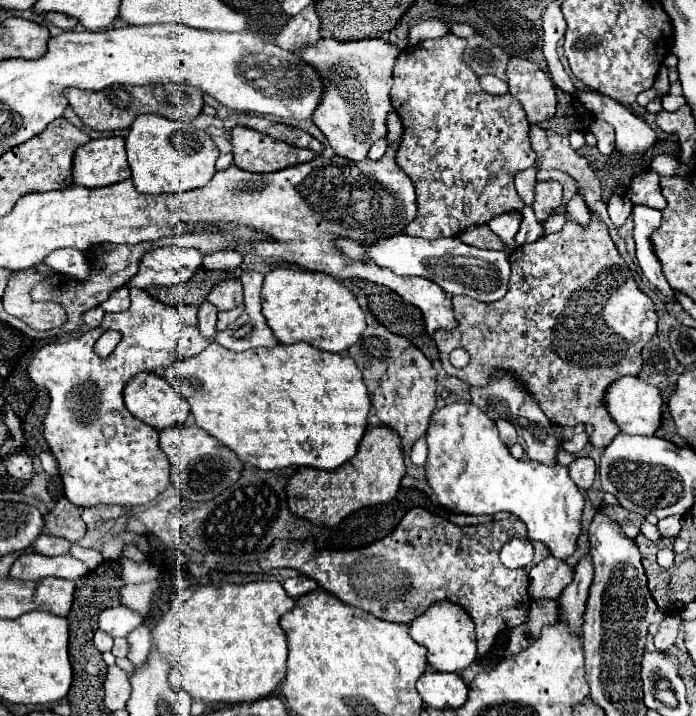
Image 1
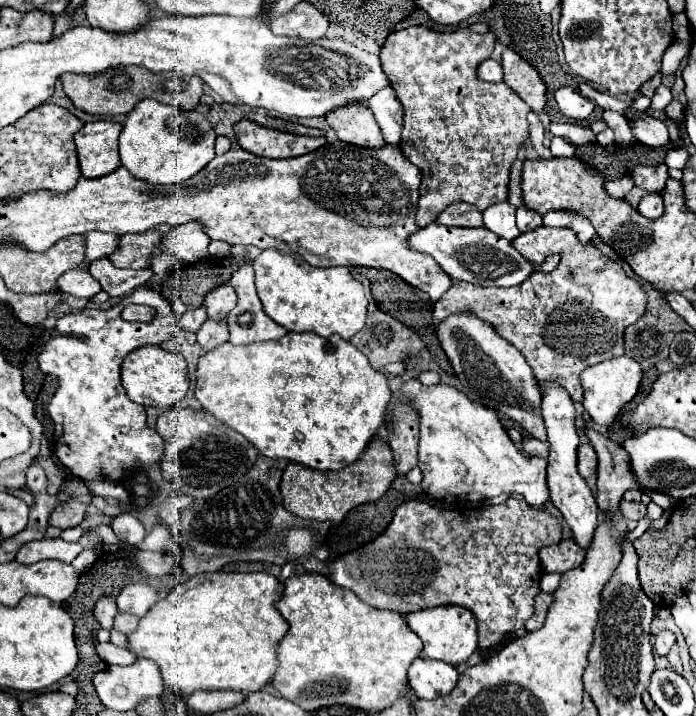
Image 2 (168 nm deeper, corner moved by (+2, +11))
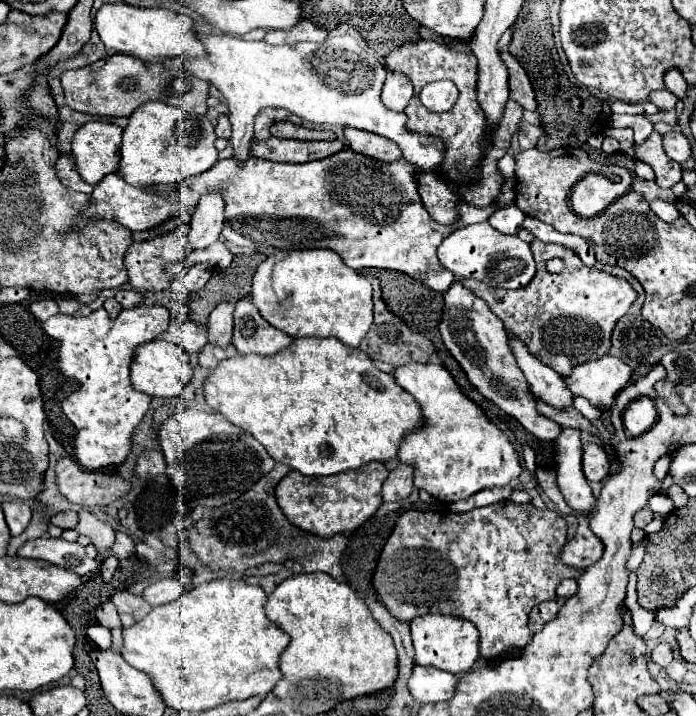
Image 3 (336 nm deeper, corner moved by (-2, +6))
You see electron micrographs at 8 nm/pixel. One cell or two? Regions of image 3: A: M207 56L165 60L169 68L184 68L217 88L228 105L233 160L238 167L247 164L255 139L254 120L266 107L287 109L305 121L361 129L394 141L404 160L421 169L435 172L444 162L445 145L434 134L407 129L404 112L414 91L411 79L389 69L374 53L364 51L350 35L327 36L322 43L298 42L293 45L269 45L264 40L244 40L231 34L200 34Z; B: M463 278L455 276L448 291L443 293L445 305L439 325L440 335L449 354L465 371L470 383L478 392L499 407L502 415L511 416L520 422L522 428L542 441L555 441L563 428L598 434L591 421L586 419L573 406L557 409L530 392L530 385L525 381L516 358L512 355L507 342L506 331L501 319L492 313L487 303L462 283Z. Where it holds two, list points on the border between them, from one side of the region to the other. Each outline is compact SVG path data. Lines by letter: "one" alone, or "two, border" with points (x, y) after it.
A: two, border (384, 67), (385, 76), (380, 91), (380, 100), (386, 107), (402, 112)
B: two, border (534, 396), (536, 410), (555, 420), (562, 428)

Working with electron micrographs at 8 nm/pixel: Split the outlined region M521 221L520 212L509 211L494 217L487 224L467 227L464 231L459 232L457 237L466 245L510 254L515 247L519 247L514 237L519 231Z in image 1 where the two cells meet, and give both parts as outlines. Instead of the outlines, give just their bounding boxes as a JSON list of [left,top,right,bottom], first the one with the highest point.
[[488,211,522,254],[457,224,504,251]]

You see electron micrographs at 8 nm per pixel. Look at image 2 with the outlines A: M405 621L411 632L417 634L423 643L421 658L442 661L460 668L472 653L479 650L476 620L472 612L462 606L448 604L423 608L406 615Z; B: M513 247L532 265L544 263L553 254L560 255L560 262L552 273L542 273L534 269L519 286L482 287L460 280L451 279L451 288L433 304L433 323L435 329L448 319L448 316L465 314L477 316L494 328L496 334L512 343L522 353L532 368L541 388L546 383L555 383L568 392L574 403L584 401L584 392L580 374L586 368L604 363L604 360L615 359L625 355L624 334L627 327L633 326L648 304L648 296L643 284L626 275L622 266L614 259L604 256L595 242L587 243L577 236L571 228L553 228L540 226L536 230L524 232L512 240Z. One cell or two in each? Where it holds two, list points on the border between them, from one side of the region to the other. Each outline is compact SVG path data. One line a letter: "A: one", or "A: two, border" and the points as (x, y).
A: one
B: one

